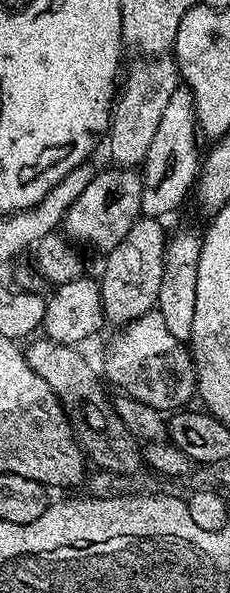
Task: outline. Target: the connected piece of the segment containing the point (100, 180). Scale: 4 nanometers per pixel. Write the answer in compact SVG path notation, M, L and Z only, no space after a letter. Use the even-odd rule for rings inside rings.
M108 167L108 172L96 171L91 177L89 186L85 186L81 198L69 206L61 225L62 231L72 241L80 245L88 244L91 248L100 248L103 254L111 251L129 234L129 230L140 219L143 207L143 178L135 168Z

